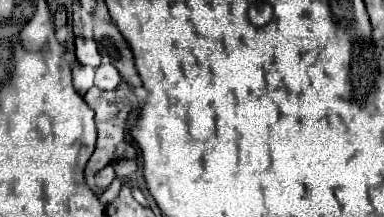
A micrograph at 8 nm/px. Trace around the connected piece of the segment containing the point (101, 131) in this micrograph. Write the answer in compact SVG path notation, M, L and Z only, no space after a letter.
M121 83L121 87L113 89L113 91L101 91L97 87L91 87L85 93L85 101L93 107L95 111L95 123L97 123L97 147L87 163L85 175L95 175L99 169L103 169L109 163L115 163L119 159L135 159L137 151L131 143L127 143L125 139L125 125L127 125L127 117L133 109L137 109L137 97L131 91L131 87L127 83Z

